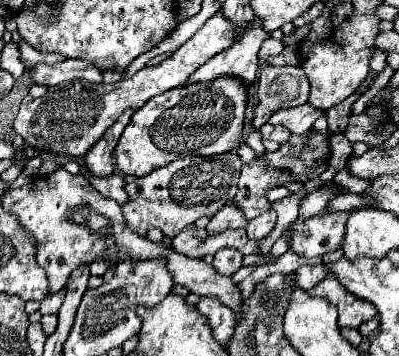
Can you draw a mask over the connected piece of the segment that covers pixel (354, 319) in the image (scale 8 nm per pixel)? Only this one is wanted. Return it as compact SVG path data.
M329 274L323 282L319 282L315 288L309 290L311 296L321 296L329 300L339 310L337 324L341 328L359 328L363 322L369 322L377 316L377 310L371 302L361 300L353 296L349 290L345 290L333 274Z

